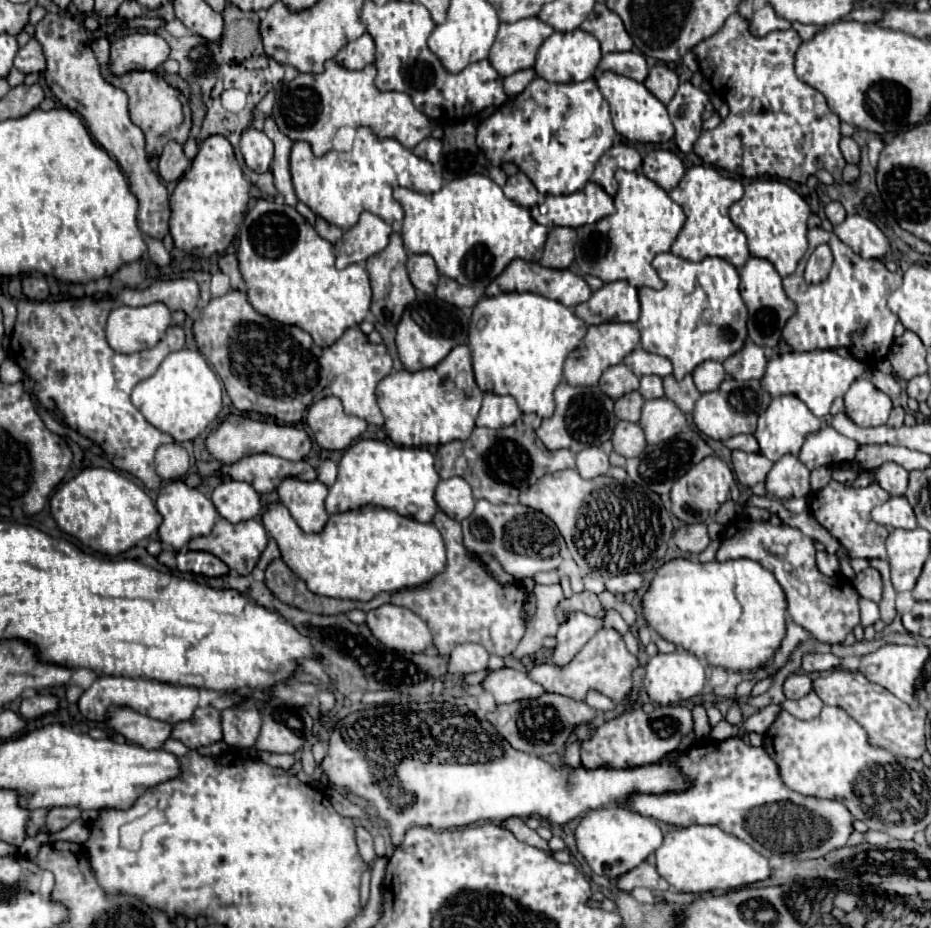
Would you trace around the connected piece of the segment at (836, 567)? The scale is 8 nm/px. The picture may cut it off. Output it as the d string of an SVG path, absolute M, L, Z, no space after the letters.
M820 551L816 555L816 563L818 563L818 569L824 573L824 575L836 575L840 571L840 561L836 555L830 555L826 551Z

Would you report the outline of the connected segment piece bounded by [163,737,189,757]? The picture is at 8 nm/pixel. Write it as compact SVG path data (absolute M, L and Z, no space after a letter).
M171 737L165 742L163 748L178 757L185 756L189 752L189 749L182 742L172 739Z

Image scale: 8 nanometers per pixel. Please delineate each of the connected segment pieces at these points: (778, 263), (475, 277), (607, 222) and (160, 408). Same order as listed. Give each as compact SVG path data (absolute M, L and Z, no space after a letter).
M778 179L750 181L744 187L744 197L730 207L732 223L740 227L748 237L750 255L768 259L782 277L790 275L796 269L798 261L804 257L808 249L806 241L808 215L810 215L808 203L792 187Z
M486 175L454 179L430 195L398 187L394 199L404 209L404 247L412 253L432 255L440 275L476 291L484 291L512 259L536 261L536 252L546 243L546 227L532 219L530 209L512 203Z
M616 171L616 181L620 185L618 193L614 195L616 213L600 219L598 223L576 229L576 265L580 273L600 277L604 283L624 279L632 287L662 289L664 281L652 267L652 259L658 253L670 251L678 231L686 221L686 215L682 207L676 205L662 187L642 175L642 171Z
M180 349L170 353L158 367L158 371L140 381L132 389L132 403L140 409L148 423L184 443L196 439L222 409L222 385L216 373L198 351Z

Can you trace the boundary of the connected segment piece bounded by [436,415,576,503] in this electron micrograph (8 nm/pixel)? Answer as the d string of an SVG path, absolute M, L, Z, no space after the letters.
M522 415L514 425L504 429L474 427L468 441L450 441L446 445L440 445L436 453L436 471L440 473L442 479L454 475L464 477L472 487L472 495L476 499L488 499L490 503L518 503L518 495L526 491L530 485L534 485L540 477L560 469L570 469L574 465L576 465L576 455L570 449L560 449L554 453L544 447L544 443L536 437L536 431L532 427L532 415Z

